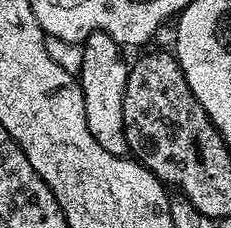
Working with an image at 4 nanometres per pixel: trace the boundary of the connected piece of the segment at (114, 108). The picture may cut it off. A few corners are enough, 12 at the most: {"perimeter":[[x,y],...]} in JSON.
{"perimeter":[[95,30],[77,79],[92,140],[125,155],[123,47]]}

